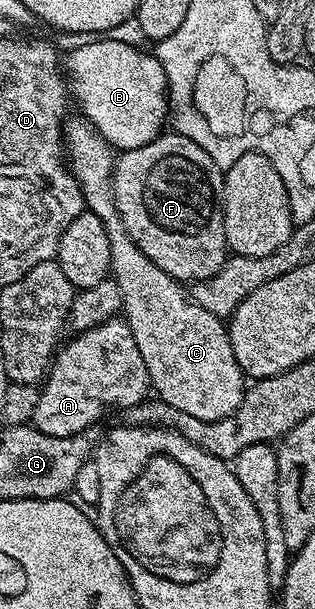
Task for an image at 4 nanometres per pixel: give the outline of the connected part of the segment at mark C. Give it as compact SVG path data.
M79 114L73 116L63 125L65 156L69 161L71 175L83 190L83 203L86 211L97 214L97 218L101 218L101 222L105 226L105 234L109 234L111 272L115 285L119 287L121 312L137 342L137 350L141 350L141 358L145 358L145 370L151 376L151 388L154 395L185 414L193 414L193 418L220 420L233 414L233 410L237 410L243 401L245 377L243 369L240 368L237 358L233 354L228 325L220 317L203 309L188 295L180 281L165 274L165 270L161 270L161 266L157 266L152 260L145 258L145 254L136 246L133 238L129 238L119 217L111 185L111 175L117 159L116 149L105 140L90 121Z

